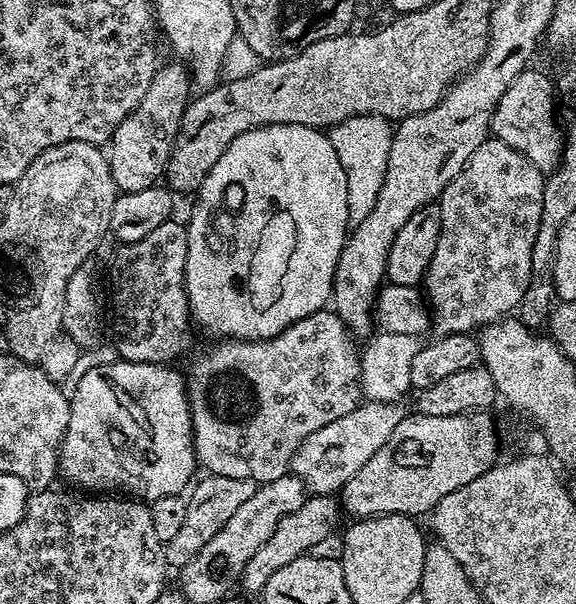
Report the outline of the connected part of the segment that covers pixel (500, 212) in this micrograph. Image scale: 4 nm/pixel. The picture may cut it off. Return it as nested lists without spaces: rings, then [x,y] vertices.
[[[489,137],[470,156],[464,170],[440,193],[440,235],[438,248],[434,248],[434,260],[424,274],[422,283],[430,307],[430,322],[436,326],[436,334],[466,334],[479,331],[491,322],[511,315],[526,296],[526,288],[532,275],[532,253],[534,240],[542,220],[544,179],[526,156],[522,156],[510,144]]]

